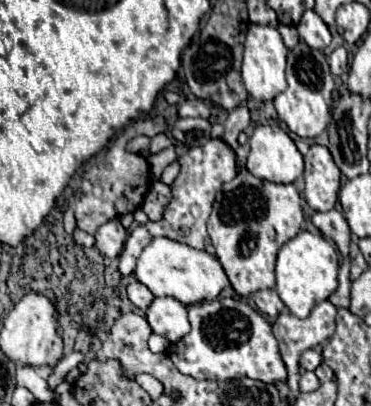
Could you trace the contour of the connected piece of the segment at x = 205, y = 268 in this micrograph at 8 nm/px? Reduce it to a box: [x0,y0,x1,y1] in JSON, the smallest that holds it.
[135,238,229,306]

